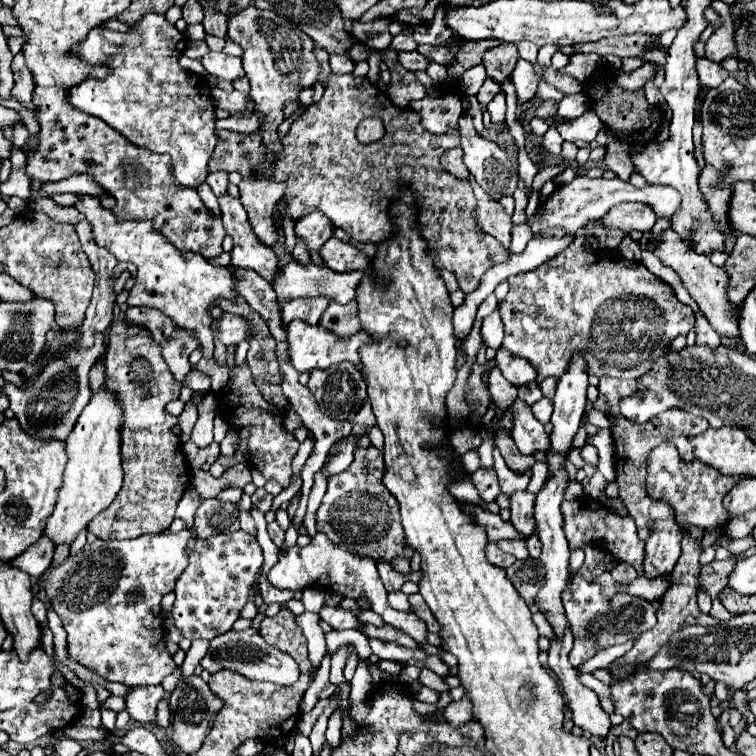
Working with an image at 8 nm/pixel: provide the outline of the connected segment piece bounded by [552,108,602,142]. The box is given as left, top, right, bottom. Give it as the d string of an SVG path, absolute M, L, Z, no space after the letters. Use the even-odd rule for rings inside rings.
M590 108L586 110L582 116L578 116L576 120L552 120L554 126L564 134L564 140L572 142L572 140L582 140L582 142L592 142L598 134L598 130L602 128L602 122L598 118L598 114Z

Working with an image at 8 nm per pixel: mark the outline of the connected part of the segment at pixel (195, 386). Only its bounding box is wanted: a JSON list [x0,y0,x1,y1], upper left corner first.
[185,368,211,391]

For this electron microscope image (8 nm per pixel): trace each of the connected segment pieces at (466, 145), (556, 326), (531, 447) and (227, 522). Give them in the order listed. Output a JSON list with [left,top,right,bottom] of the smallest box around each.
[[459,114,518,200],[500,228,694,382],[510,400,550,456],[196,498,240,538]]

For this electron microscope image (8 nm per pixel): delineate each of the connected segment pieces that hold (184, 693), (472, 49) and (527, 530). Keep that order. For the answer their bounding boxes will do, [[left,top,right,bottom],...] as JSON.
[[170,674,222,754],[448,38,500,76],[510,492,534,536]]

